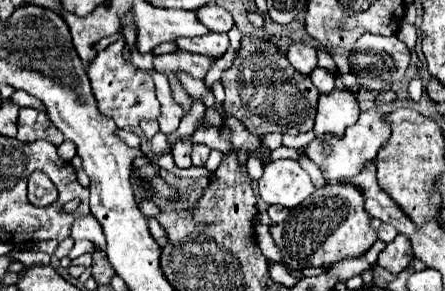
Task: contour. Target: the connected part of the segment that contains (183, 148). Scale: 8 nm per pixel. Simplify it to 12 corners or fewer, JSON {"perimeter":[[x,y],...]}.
{"perimeter":[[178,141],[172,149],[178,167],[192,167],[192,141]]}

